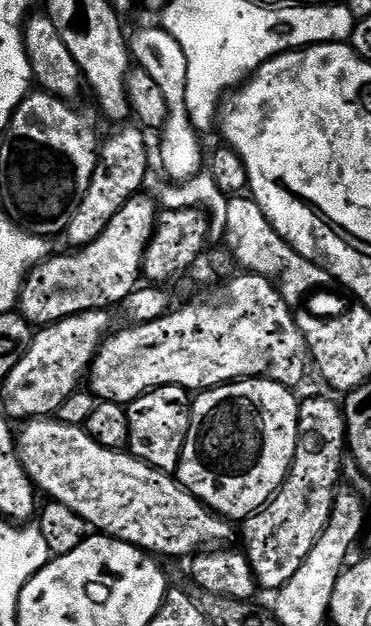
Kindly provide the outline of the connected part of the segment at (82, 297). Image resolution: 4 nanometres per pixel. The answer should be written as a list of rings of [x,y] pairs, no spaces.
[[[135,196],[129,199],[122,208],[118,209],[114,218],[107,224],[105,231],[88,246],[73,249],[68,254],[53,253],[44,261],[37,264],[33,270],[28,271],[28,277],[24,280],[24,287],[20,289],[19,313],[25,321],[33,327],[43,328],[51,326],[54,322],[61,322],[82,312],[91,310],[111,311],[112,306],[127,303],[128,297],[135,294],[142,282],[144,269],[144,253],[152,239],[152,233],[156,227],[156,215],[158,207],[147,196]]]

